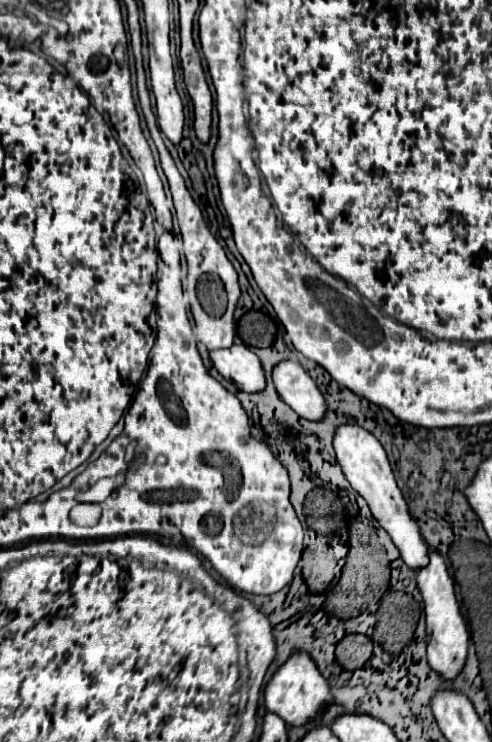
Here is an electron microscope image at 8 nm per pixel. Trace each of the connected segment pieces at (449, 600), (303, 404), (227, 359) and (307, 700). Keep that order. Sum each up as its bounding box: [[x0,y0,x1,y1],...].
[[416,546,468,678],[272,360,326,420],[210,344,266,392],[262,650,332,726]]

